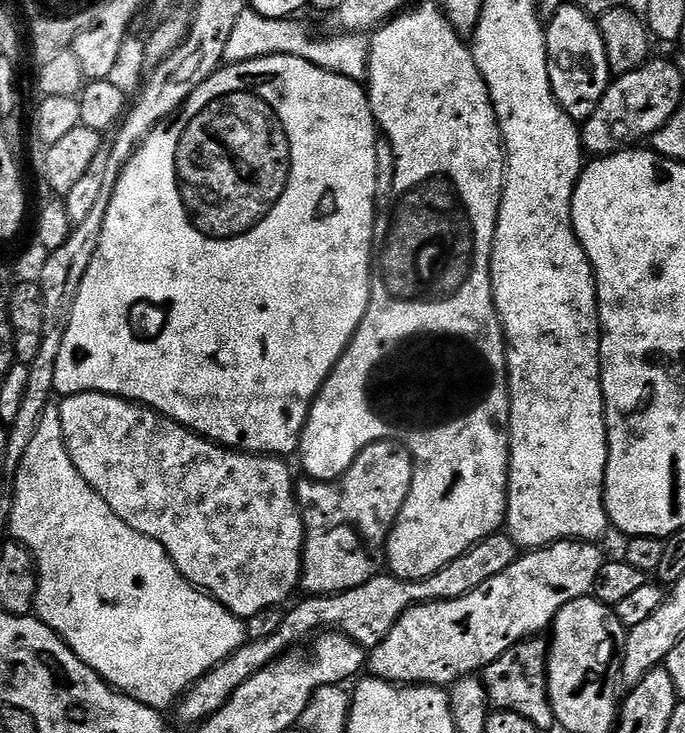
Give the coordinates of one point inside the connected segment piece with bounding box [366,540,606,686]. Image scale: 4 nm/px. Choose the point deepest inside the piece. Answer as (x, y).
(434, 644)

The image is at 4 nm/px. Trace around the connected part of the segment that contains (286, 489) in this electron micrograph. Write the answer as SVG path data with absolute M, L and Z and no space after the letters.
M83 392L77 396L66 396L59 401L60 417L62 418L62 434L64 445L70 454L70 462L86 478L86 482L102 498L106 498L106 506L126 522L126 526L134 526L138 534L146 534L146 538L154 538L162 550L174 562L174 566L194 585L213 596L224 608L229 608L235 616L247 618L258 614L258 610L281 607L292 596L295 588L301 587L300 572L304 569L304 519L300 507L296 505L297 481L292 480L292 472L285 461L278 456L261 456L255 452L241 452L235 448L223 448L220 444L213 444L205 436L184 428L174 422L169 416L155 412L153 408L146 408L143 404L133 404L121 396L108 396L104 392Z

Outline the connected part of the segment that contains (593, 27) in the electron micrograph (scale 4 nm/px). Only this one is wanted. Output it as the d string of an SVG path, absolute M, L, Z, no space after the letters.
M566 2L547 21L546 50L554 98L571 120L589 120L594 110L598 110L598 102L602 102L602 94L606 94L613 79L599 23L576 3Z

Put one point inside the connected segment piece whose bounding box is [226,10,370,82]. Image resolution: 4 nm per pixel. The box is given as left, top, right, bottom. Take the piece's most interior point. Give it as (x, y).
(347, 54)

